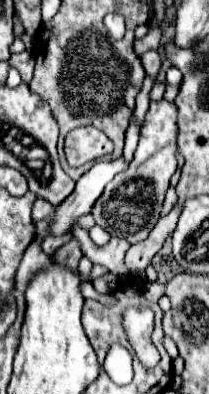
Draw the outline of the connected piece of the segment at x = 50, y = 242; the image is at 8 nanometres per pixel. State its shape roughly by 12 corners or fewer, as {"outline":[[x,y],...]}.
{"outline":[[71,235],[45,237],[41,251],[53,255],[59,245],[65,245]]}

